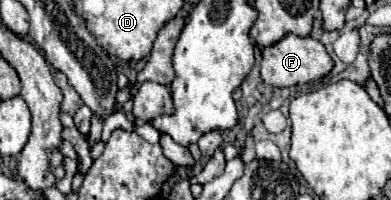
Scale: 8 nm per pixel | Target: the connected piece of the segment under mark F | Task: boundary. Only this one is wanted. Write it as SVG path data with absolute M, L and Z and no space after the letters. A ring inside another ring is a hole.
M293 33L285 35L281 41L265 47L261 51L263 59L261 59L261 77L267 85L271 87L293 87L293 85L301 85L301 83L309 83L315 79L321 79L323 75L327 75L333 67L331 57L327 55L325 47L311 39L311 37L297 37Z

